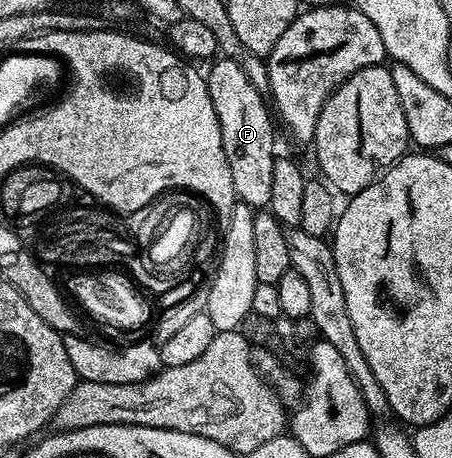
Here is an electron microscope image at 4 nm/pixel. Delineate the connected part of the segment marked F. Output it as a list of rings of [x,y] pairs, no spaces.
[[[220,56],[209,66],[212,67],[206,70],[206,81],[218,124],[222,128],[222,148],[226,148],[226,164],[230,164],[234,192],[237,199],[247,206],[267,207],[274,181],[274,160],[278,157],[276,134],[272,131],[273,111],[265,95],[254,88],[250,76],[242,70],[242,64]]]

